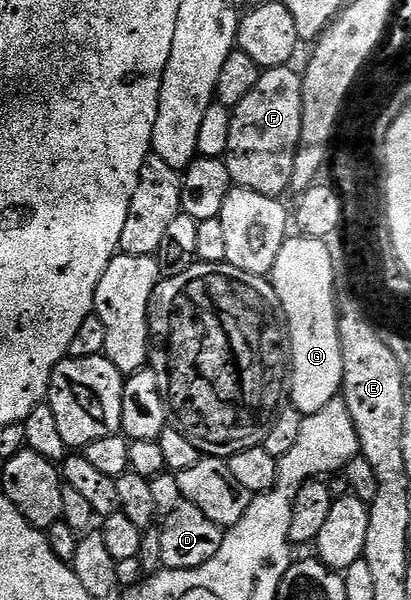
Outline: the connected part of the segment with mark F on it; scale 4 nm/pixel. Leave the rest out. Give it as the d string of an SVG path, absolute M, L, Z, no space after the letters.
M291 65L279 66L261 73L254 92L246 96L232 110L230 124L230 144L226 161L228 171L236 186L245 186L247 190L262 192L262 196L280 198L292 186L292 169L296 159L296 149L302 136L302 100L304 99L304 80L299 73L292 71Z

